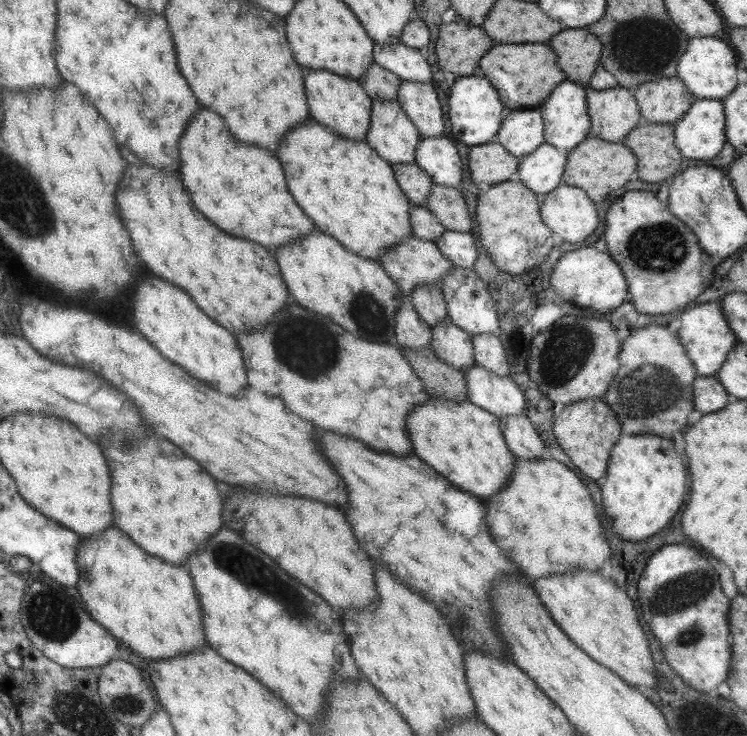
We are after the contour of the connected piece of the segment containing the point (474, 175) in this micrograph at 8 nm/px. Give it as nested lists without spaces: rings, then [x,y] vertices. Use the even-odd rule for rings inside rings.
[[[498,142],[470,146],[469,176],[479,188],[513,179],[519,160],[512,157]]]

